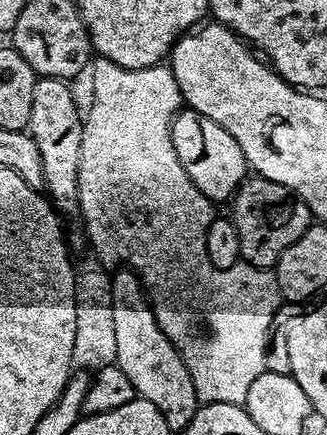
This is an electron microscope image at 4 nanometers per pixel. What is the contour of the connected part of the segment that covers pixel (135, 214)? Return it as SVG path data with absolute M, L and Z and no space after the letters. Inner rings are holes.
M108 63L109 98L94 97L91 110L83 116L83 144L79 144L79 211L85 217L84 233L92 253L106 268L124 264L138 275L148 270L165 274L157 282L155 313L159 328L181 351L181 358L191 372L198 403L244 406L251 384L265 369L265 348L275 325L273 317L283 306L277 275L272 269L236 262L226 270L215 270L205 251L205 233L211 221L211 203L195 188L191 176L183 172L171 140L171 124L183 99L172 69L162 64L151 68L128 70ZM197 314L205 325L204 338L193 334Z

